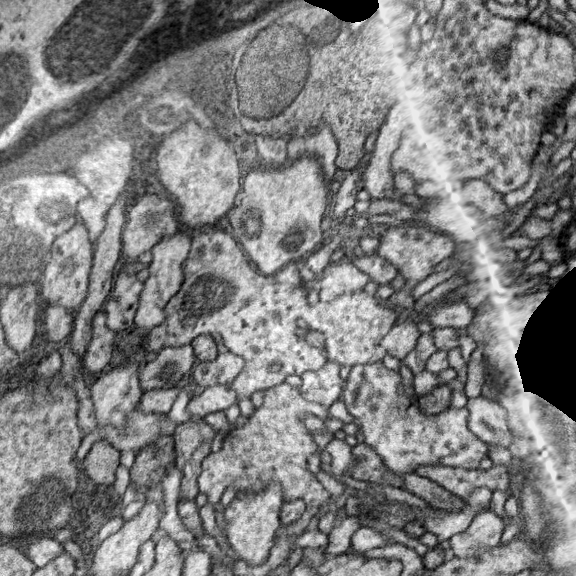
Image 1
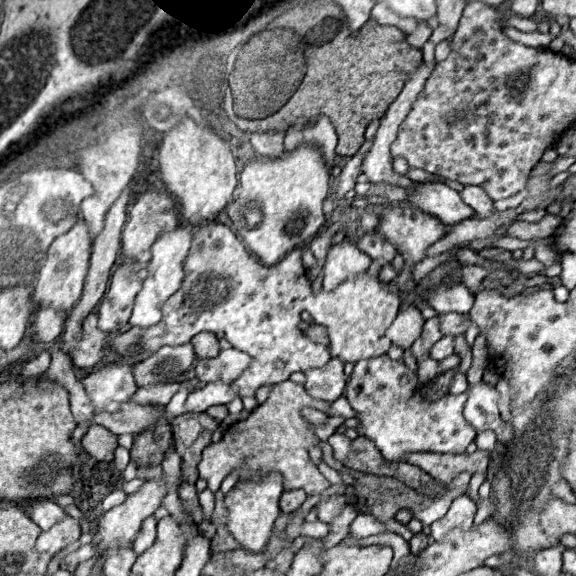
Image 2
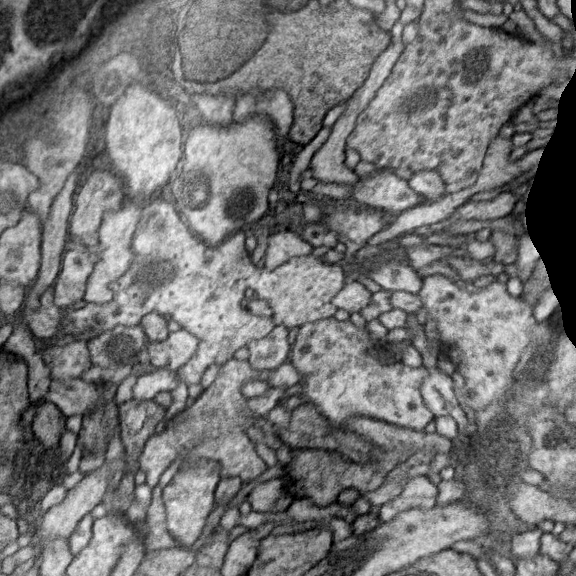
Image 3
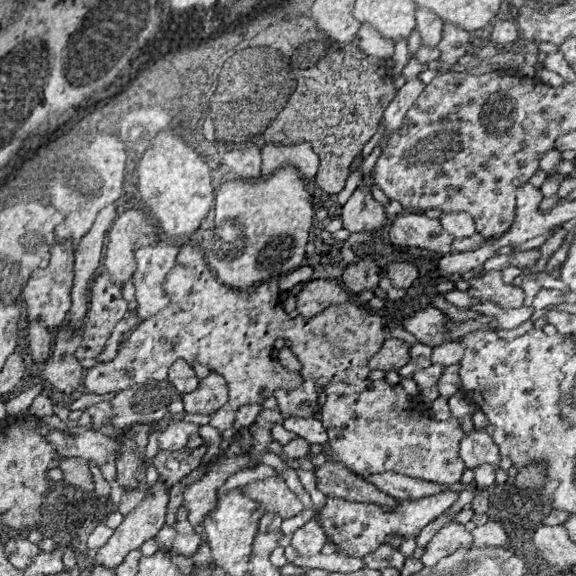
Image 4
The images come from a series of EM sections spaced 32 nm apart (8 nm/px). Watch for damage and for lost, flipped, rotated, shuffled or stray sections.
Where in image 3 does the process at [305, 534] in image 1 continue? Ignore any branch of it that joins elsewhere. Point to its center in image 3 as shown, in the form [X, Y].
[252, 520]

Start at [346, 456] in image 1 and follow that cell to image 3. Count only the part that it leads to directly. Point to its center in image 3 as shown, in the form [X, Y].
[278, 415]

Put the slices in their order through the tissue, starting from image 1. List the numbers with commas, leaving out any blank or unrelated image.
1, 2, 3, 4

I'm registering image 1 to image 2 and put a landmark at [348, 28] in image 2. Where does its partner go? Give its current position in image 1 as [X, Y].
[350, 27]

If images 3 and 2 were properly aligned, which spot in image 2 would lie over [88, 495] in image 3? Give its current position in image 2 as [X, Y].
[150, 498]

